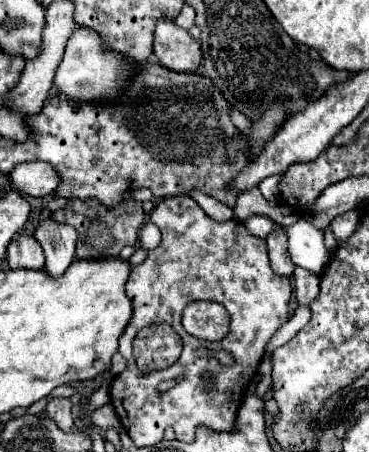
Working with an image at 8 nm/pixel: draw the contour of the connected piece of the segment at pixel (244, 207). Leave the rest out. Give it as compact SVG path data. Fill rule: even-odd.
M259 187L249 189L245 193L239 193L237 197L237 205L235 205L235 219L245 221L251 215L265 215L265 207L267 207L267 199L261 195Z

